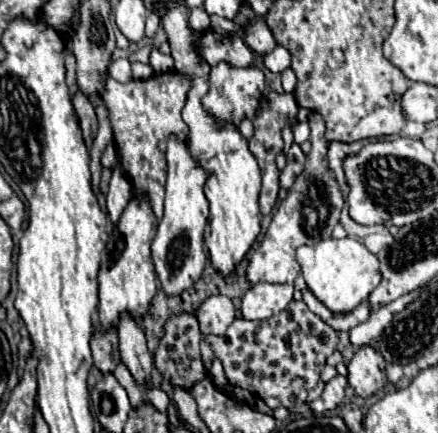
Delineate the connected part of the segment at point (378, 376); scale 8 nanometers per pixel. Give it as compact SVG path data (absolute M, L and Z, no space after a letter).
M377 345L359 347L355 357L349 361L349 385L355 389L359 397L371 397L387 383L385 359L377 353Z

